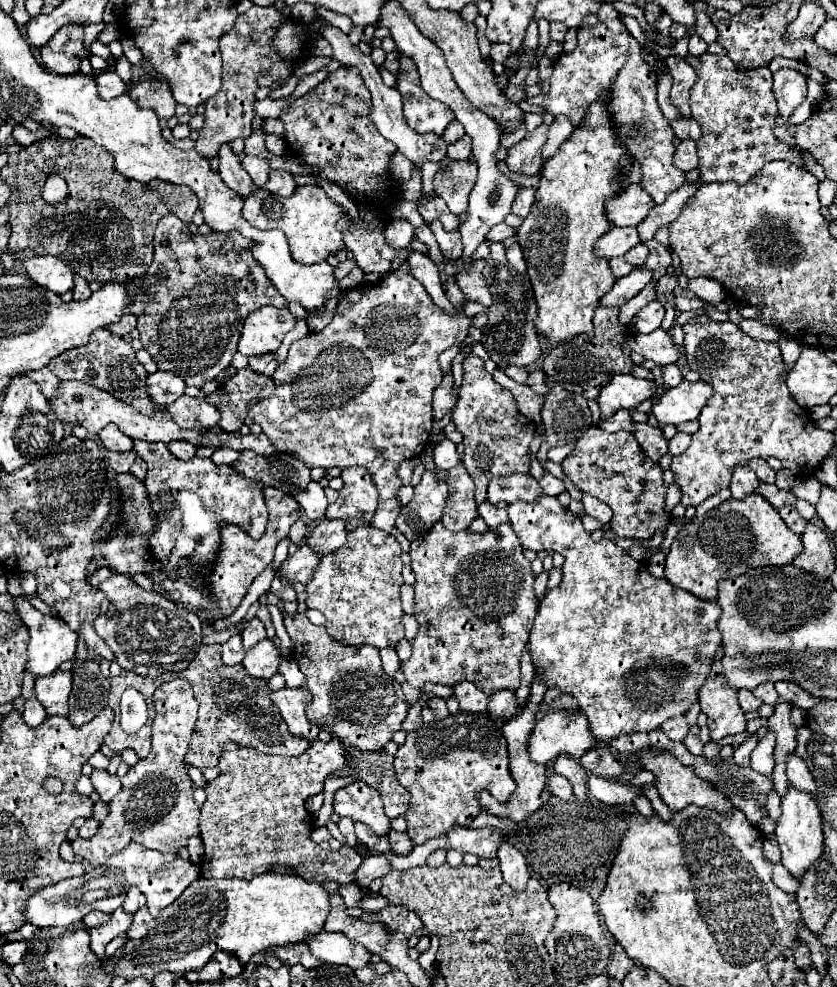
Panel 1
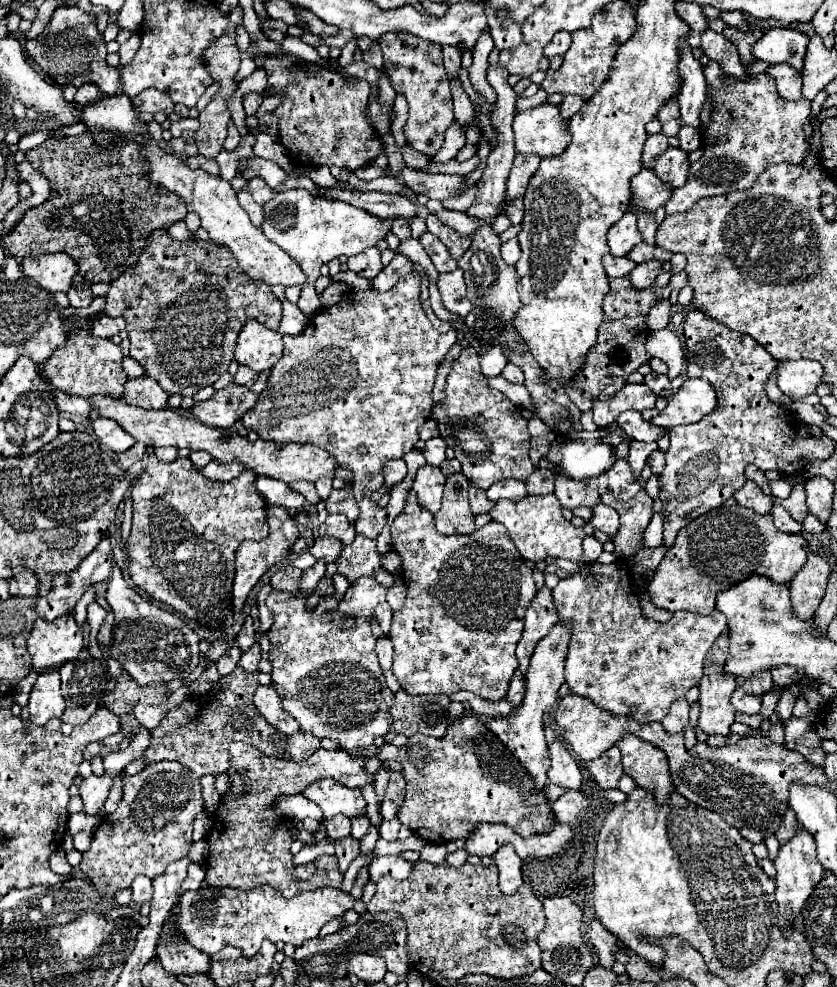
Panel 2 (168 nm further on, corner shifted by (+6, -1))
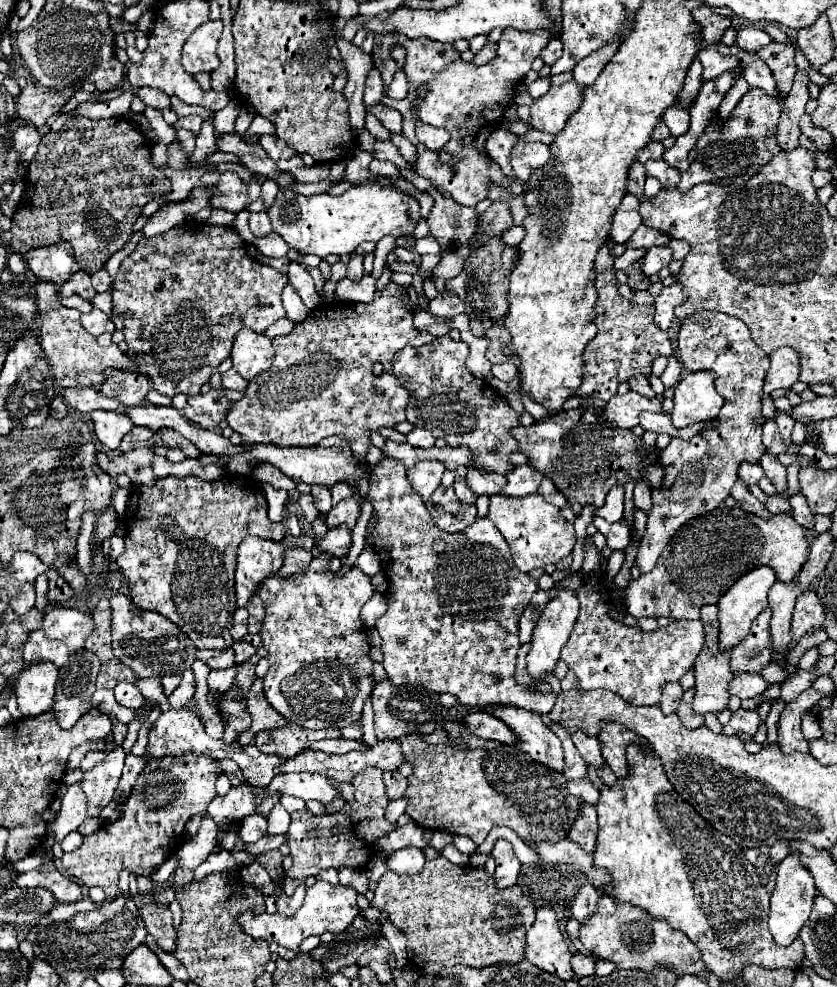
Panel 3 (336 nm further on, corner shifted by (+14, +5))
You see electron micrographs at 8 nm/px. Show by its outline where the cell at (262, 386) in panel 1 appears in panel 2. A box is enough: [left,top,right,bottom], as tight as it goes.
[192,384,258,428]

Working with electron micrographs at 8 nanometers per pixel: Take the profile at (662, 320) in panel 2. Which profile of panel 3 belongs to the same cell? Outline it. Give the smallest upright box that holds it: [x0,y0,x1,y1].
[654,282,688,330]

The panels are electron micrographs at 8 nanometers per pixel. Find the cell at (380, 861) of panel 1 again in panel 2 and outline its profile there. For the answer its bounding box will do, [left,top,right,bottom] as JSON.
[370,856,412,882]

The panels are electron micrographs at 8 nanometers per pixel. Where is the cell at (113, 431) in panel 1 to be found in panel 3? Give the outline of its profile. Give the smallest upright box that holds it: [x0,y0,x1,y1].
[92,410,134,450]

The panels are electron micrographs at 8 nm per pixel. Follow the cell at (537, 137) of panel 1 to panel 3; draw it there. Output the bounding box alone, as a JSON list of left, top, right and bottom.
[532,80,584,134]

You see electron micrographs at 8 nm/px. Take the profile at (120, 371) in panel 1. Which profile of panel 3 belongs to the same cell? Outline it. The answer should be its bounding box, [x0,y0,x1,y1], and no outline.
[36,282,130,388]

